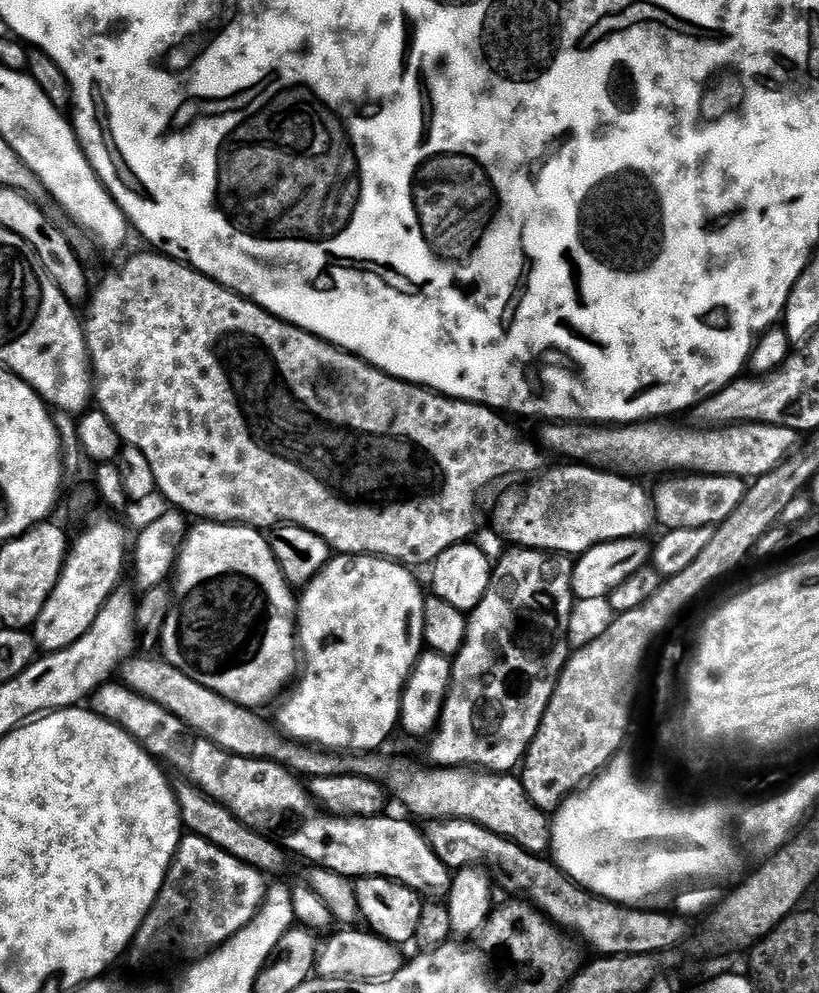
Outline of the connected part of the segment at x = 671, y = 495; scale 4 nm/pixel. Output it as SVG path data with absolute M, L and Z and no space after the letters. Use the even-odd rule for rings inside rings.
M676 474L664 478L651 493L650 499L657 521L670 528L712 528L719 526L744 500L746 484L739 476L710 476L707 474Z

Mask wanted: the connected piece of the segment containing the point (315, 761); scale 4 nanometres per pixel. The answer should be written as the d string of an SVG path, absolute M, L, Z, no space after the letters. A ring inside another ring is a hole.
M133 655L119 669L119 679L130 690L150 698L152 702L158 702L166 710L170 710L185 726L187 726L197 737L203 738L217 744L226 752L233 752L239 756L249 756L250 758L262 758L263 760L273 760L276 764L295 772L301 778L311 778L314 776L365 776L371 780L377 780L383 784L385 789L404 808L409 808L413 812L411 815L426 816L427 821L433 820L469 820L494 834L503 836L506 840L512 840L518 846L522 846L527 852L533 854L544 854L549 851L552 843L552 826L549 813L542 811L526 794L526 790L520 784L520 777L516 774L501 774L499 772L489 772L487 770L477 770L471 766L432 766L427 768L424 764L415 764L412 760L392 760L388 761L384 754L345 754L337 750L325 750L320 746L301 742L285 735L275 723L263 720L259 711L243 708L241 704L230 702L214 690L202 686L202 682L194 682L182 670L178 670L170 661L163 658L155 660L152 656Z

